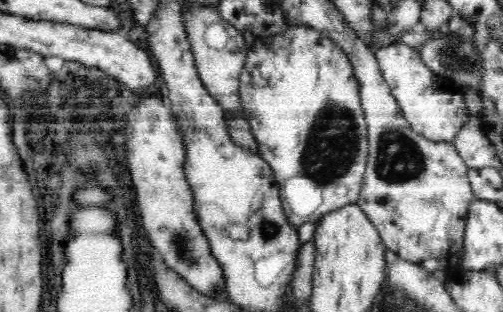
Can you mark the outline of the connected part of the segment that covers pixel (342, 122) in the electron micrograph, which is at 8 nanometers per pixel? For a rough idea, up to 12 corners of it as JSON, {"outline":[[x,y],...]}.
{"outline":[[315,29],[255,40],[239,108],[317,223],[358,200],[368,126],[347,57]]}

